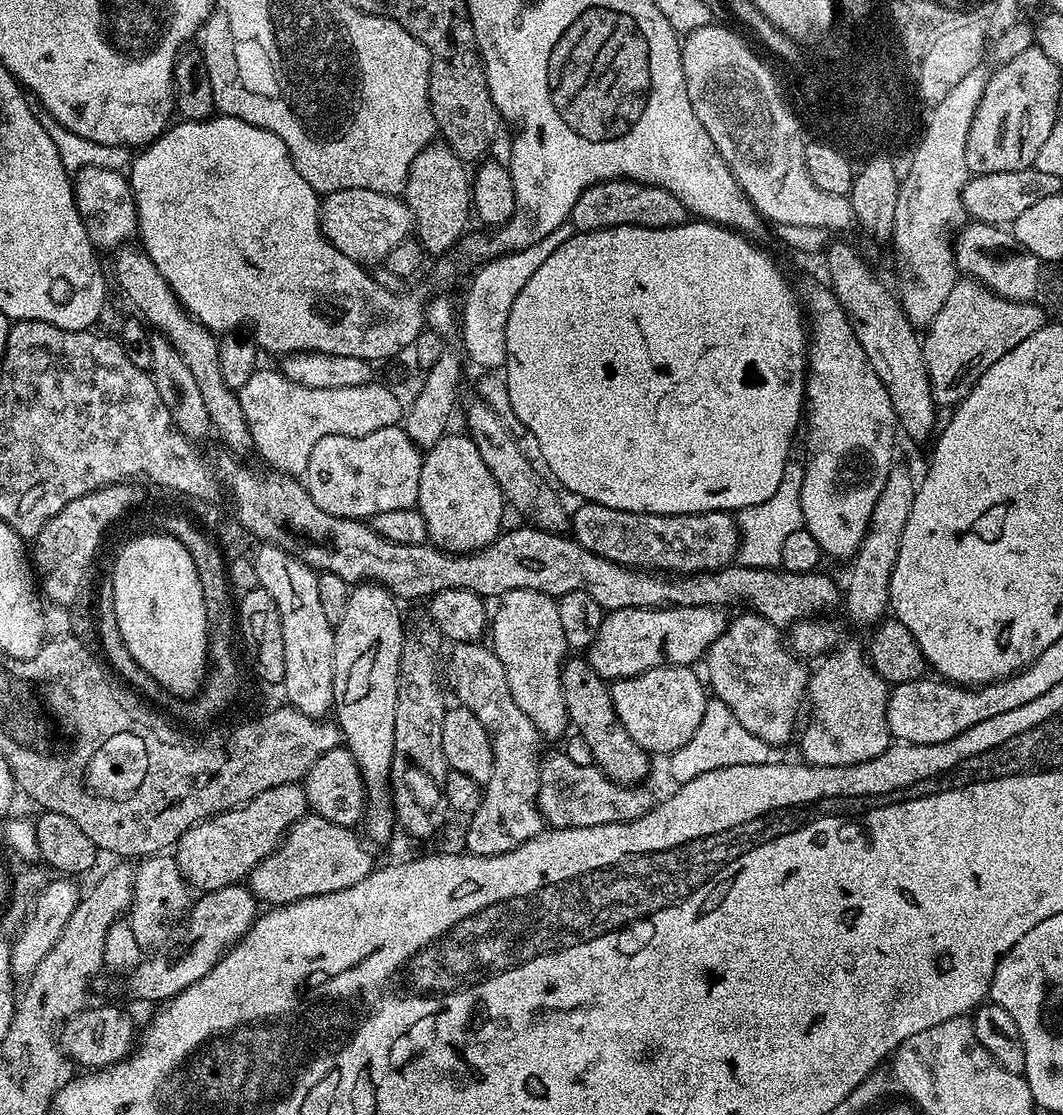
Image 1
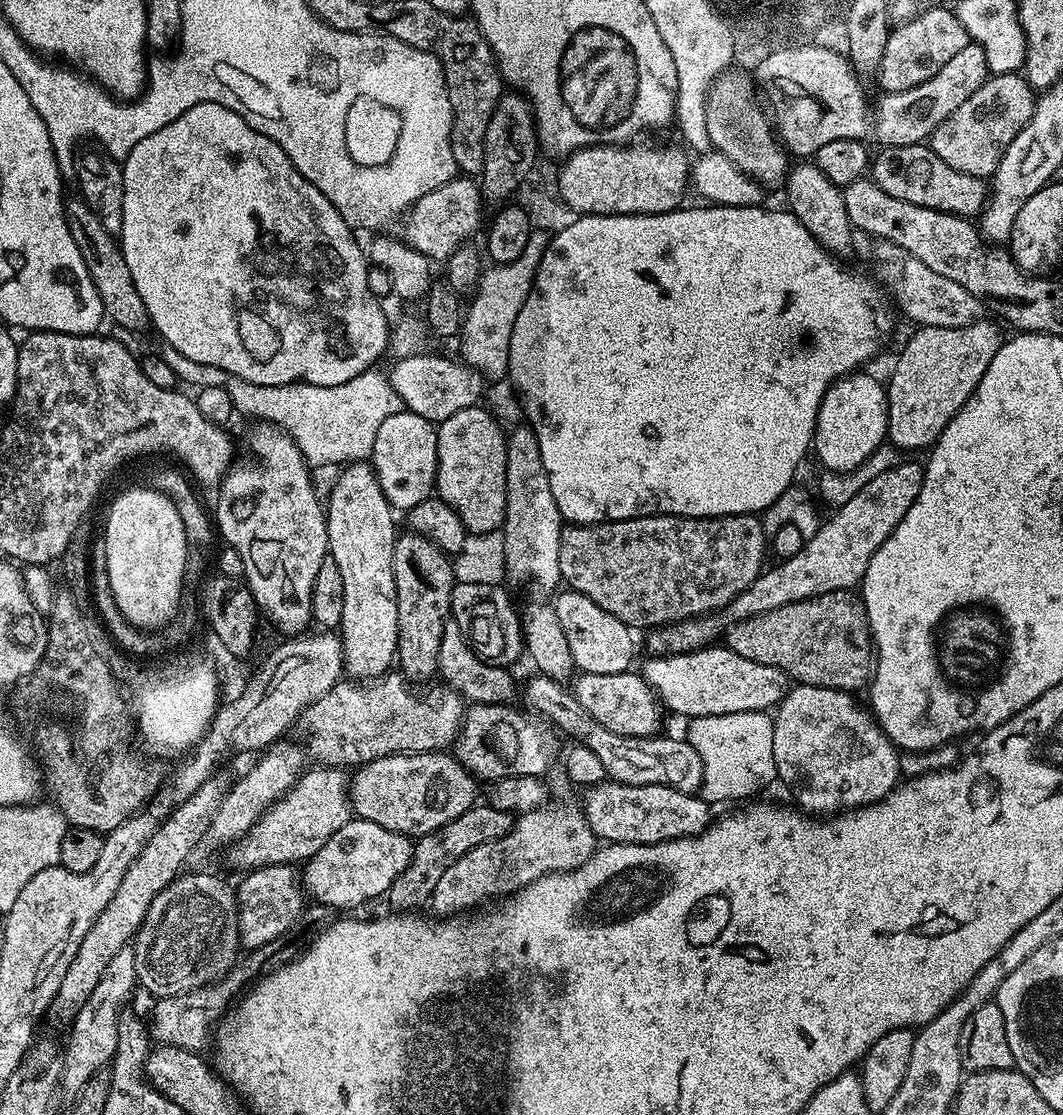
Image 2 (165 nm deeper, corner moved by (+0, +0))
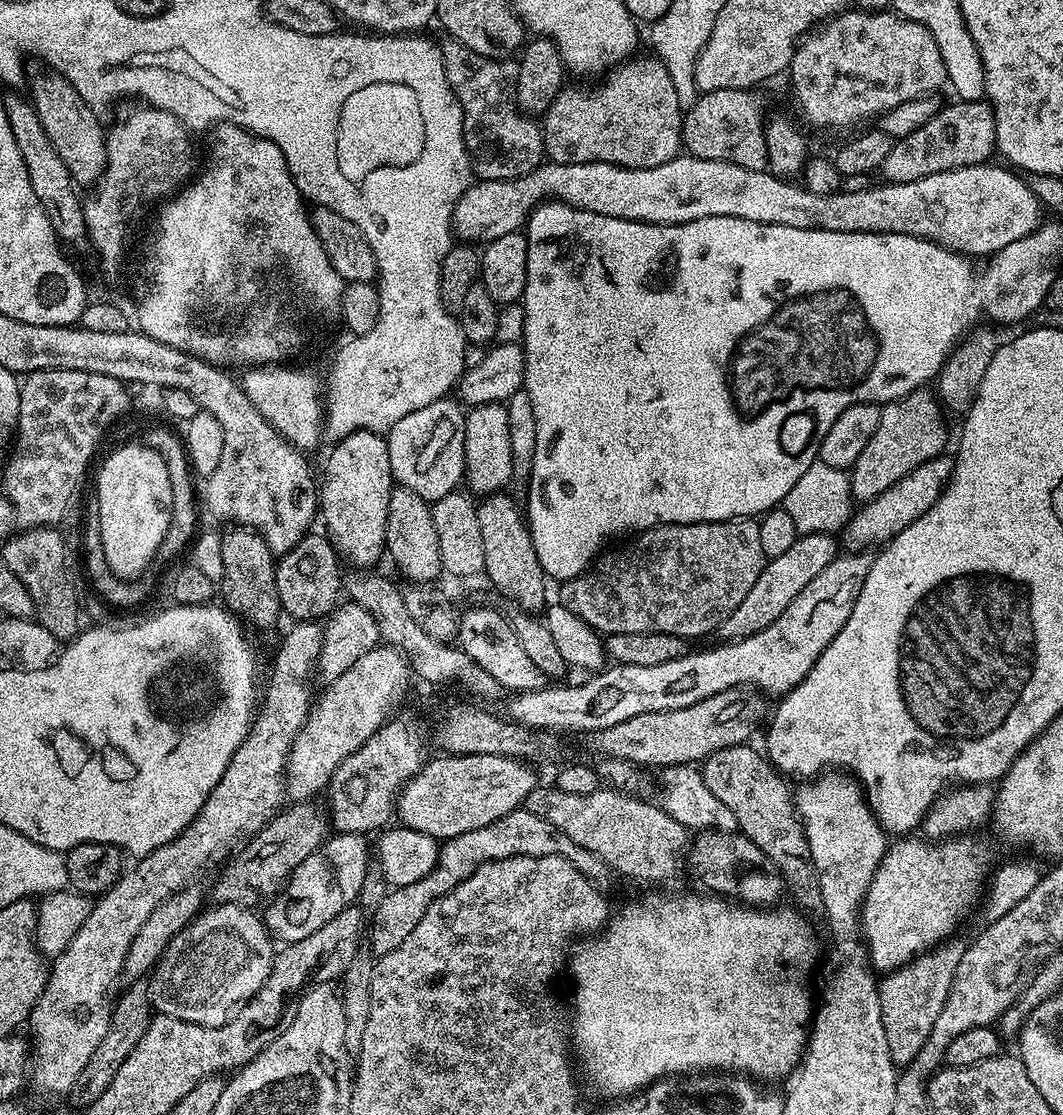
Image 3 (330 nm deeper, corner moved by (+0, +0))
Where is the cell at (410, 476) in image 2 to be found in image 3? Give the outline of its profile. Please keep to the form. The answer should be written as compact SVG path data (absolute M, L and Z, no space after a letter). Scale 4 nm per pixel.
M445 398L430 402L430 406L422 406L422 410L414 410L414 414L406 414L406 418L394 422L394 426L386 433L393 481L399 487L414 490L414 494L418 494L423 500L429 502L435 502L438 498L446 498L446 494L457 491L464 480L464 418L466 412L455 399L453 400Z

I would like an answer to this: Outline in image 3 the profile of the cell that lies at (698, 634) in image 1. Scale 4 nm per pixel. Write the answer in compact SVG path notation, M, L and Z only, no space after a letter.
M948 454L930 458L922 462L922 466L910 470L910 474L890 486L890 490L878 494L878 498L863 501L842 529L843 547L849 552L867 552L887 544L902 530L906 530L906 526L922 518L922 514L926 514L944 492L948 479L952 477L953 463L953 457Z

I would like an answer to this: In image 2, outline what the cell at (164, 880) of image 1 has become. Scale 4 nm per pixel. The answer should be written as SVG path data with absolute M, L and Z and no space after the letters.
M208 870L185 871L175 880L171 880L157 894L154 902L150 902L150 910L140 923L140 929L136 931L134 947L136 979L139 987L145 988L152 998L181 996L205 988L207 984L215 984L227 976L242 952L235 891L231 887L228 889L226 881L211 876Z

